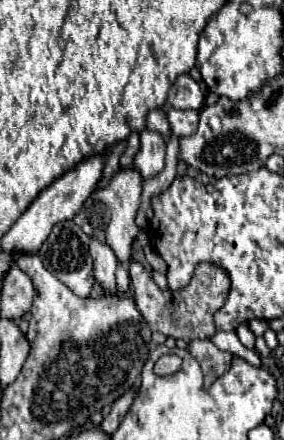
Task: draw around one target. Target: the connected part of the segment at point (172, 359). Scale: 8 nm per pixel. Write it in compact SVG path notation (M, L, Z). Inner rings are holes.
M169 354L169 356L161 356L155 364L155 374L173 374L177 372L181 366L181 358L175 356L175 354Z

